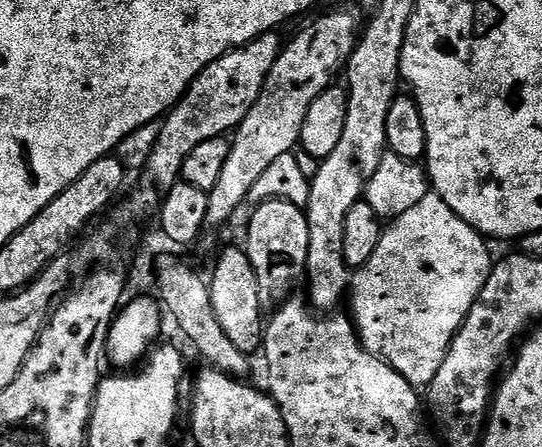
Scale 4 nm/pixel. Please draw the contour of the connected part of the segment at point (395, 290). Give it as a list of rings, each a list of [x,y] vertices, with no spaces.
[[[428,193],[421,198],[421,201],[418,201],[417,205],[413,206],[413,209],[408,209],[401,216],[390,220],[383,228],[381,241],[377,241],[377,249],[373,249],[373,257],[369,257],[369,261],[365,261],[365,265],[358,268],[351,277],[349,303],[351,299],[352,312],[350,311],[350,314],[353,316],[355,330],[359,332],[359,341],[362,347],[369,353],[373,353],[378,359],[385,360],[397,373],[401,373],[401,377],[405,377],[405,381],[409,381],[411,387],[416,389],[430,387],[433,377],[437,377],[437,369],[441,369],[441,361],[445,361],[453,337],[459,332],[459,326],[465,321],[469,309],[473,309],[473,305],[489,277],[493,258],[491,259],[491,251],[487,246],[489,246],[488,240],[478,231],[473,230],[461,217],[457,217],[457,213],[453,213],[453,209],[449,209],[449,205],[445,205],[443,198],[434,193]]]

